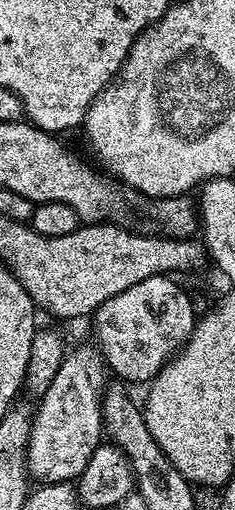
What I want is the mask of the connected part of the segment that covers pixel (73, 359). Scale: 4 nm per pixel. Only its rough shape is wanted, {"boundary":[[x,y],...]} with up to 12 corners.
{"boundary":[[100,349],[66,352],[36,402],[27,473],[76,482],[102,444]]}

